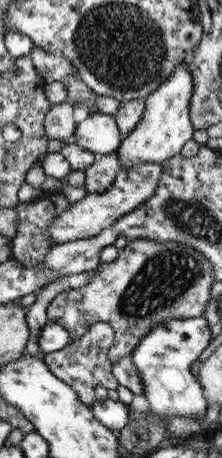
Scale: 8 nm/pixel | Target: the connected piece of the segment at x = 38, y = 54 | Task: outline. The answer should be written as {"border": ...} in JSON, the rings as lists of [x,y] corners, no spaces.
{"border":[[[38,46],[33,48],[30,55],[34,69],[42,76],[46,83],[62,82],[70,75],[76,75],[76,66],[72,60],[68,60],[60,51],[47,54]]]}

